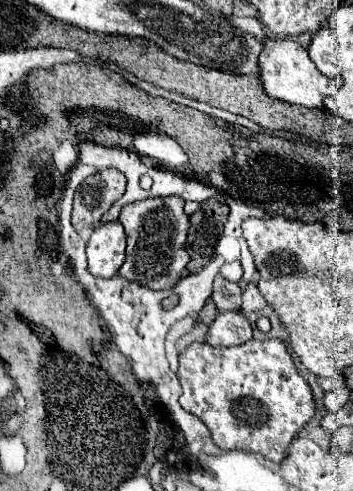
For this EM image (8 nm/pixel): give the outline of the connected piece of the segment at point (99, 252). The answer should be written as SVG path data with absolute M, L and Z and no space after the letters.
M120 221L100 223L88 241L88 271L96 277L112 277L124 263L126 235Z

